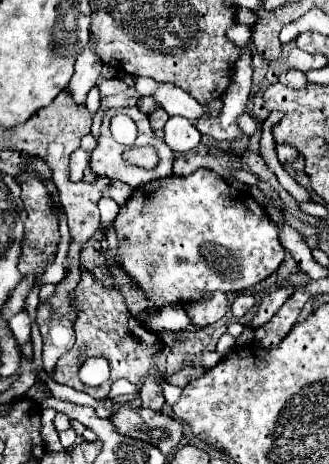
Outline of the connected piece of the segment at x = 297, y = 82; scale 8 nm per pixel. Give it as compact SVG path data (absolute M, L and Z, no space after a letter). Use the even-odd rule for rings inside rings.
M287 70L279 76L279 82L293 88L293 90L305 90L307 88L307 78L299 70Z

